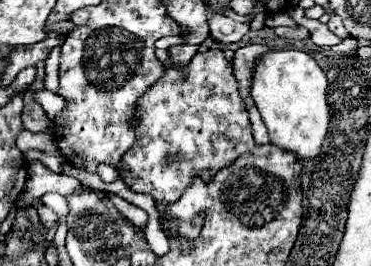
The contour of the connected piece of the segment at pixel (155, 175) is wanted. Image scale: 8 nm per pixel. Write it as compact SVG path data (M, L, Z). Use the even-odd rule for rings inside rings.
M221 50L197 52L197 56L193 56L191 62L183 68L169 66L163 78L147 88L143 96L139 96L137 116L137 140L129 148L129 152L123 154L123 160L119 164L121 178L133 192L151 194L157 202L161 216L165 204L175 202L195 174L199 174L203 180L209 180L217 170L229 166L235 158L255 148L255 140L251 136L251 122L237 92L233 66Z

